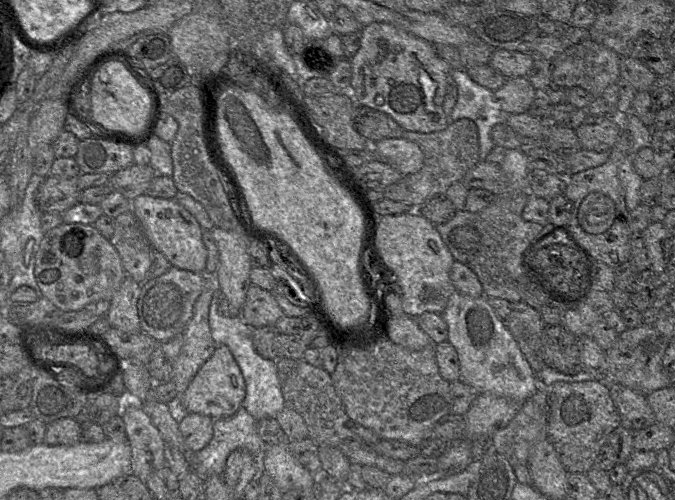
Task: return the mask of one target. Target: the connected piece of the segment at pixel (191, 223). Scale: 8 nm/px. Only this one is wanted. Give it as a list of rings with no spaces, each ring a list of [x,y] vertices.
[[[142,194],[131,201],[131,211],[153,250],[162,253],[178,269],[204,273],[207,249],[203,243],[203,229],[195,217],[175,199]]]

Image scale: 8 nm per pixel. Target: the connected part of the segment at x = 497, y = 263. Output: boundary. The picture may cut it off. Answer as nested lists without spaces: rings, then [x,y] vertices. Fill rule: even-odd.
[[[472,188],[468,190],[464,210],[457,211],[449,221],[436,225],[455,261],[466,265],[478,276],[486,297],[519,302],[524,299],[525,292],[531,285],[520,264],[520,255],[527,244],[542,230],[543,225],[522,217],[530,195],[529,191],[495,195],[486,189]]]

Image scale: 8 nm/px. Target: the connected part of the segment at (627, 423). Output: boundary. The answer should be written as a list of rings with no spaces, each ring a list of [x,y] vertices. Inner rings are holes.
[[[609,384],[609,390],[623,427],[636,432],[656,422],[647,395],[620,384]]]

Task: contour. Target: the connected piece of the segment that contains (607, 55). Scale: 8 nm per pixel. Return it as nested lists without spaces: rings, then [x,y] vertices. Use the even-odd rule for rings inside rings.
[[[592,39],[569,45],[560,57],[553,61],[552,82],[565,87],[581,87],[594,96],[601,96],[604,90],[620,79],[622,56]]]

